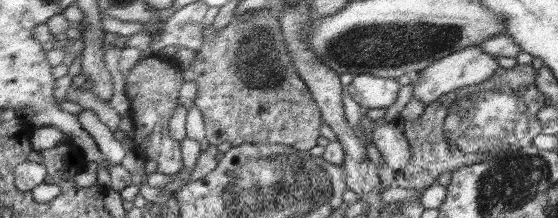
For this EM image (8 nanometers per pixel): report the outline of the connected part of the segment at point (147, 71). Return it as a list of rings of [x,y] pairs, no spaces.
[[[157,55],[139,60],[133,72],[125,75],[125,94],[132,104],[135,145],[143,151],[139,153],[139,160],[156,160],[157,172],[161,174],[176,175],[184,165],[181,142],[173,140],[168,129],[169,121],[180,105],[179,90],[184,81],[183,71],[177,70],[173,64]]]

